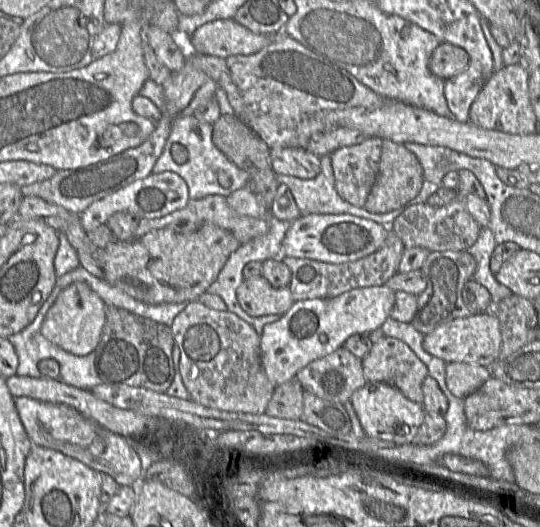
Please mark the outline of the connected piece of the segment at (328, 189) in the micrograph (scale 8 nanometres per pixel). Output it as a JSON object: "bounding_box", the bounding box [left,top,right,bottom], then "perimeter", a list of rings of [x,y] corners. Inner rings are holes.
{"bounding_box":[276,154,440,227],"perimeter":[[[326,154],[321,157],[321,172],[315,178],[301,179],[294,176],[277,174],[276,179],[278,180],[278,183],[286,184],[289,187],[299,208],[301,216],[309,214],[351,214],[357,217],[376,221],[387,227],[391,226],[396,218],[406,208],[414,204],[426,202],[428,200],[428,197],[440,186],[425,180],[419,194],[414,199],[406,203],[404,206],[389,213],[375,214],[367,211],[364,207],[357,207],[350,204],[339,195],[335,186],[335,177],[330,154]]]}

